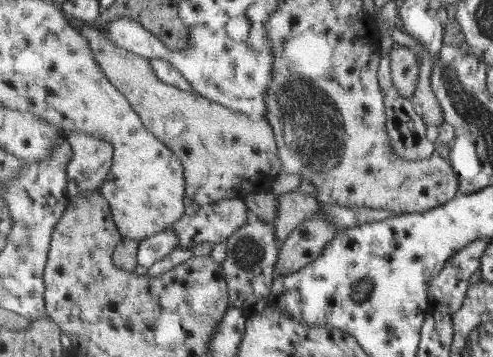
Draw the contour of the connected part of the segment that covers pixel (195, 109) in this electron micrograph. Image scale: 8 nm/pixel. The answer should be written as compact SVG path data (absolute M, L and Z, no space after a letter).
M98 22L85 23L80 30L89 39L92 52L102 67L103 73L128 98L132 107L143 117L144 124L166 146L183 161L185 169L187 197L200 206L214 204L232 198L247 198L252 193L264 193L272 189L272 181L285 173L284 161L276 144L275 131L266 117L253 117L220 105L194 91L184 91L176 86L168 85L156 76L151 61L144 56L132 53L120 47L102 33Z

